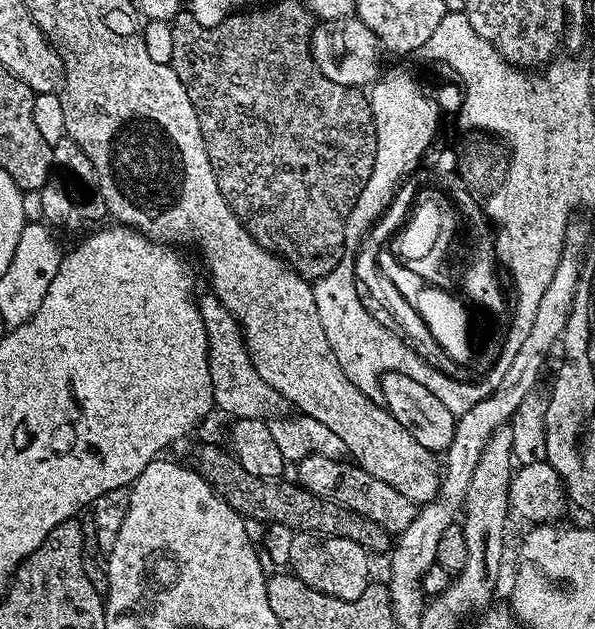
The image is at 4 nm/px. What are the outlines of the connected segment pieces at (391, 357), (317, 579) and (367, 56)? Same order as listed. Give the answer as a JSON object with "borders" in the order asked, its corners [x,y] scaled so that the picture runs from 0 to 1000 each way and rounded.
{"borders":[[[[603,463],[588,464],[588,471],[578,477],[578,486],[541,486],[541,493],[534,493],[534,499],[541,499],[541,525],[548,525],[548,544],[555,544],[555,556],[561,556],[568,582],[575,582],[582,601],[588,601],[595,614],[624,625],[634,615],[639,595],[667,591],[682,595],[682,601],[696,601],[696,607],[709,607],[709,614],[716,614],[716,620],[723,620],[723,626],[729,626],[729,633],[736,633],[743,645],[750,645],[750,652],[756,652],[768,665],[798,645],[800,630],[807,630],[813,617],[780,617],[783,606],[766,604],[726,585],[677,533],[667,531],[650,514],[637,515],[618,498],[607,474]]],[[[496,846],[484,900],[494,916],[523,935],[555,944],[570,954],[595,955],[613,943],[625,925],[622,889],[625,887],[618,874],[588,857],[536,852],[524,846]]],[[[585,25],[580,32],[538,35],[526,43],[524,91],[534,111],[541,111],[541,118],[548,118],[555,130],[602,141],[630,134],[642,121],[639,83],[642,84],[642,72],[629,48],[622,48],[622,41],[615,41],[615,35],[598,25]]]]}

